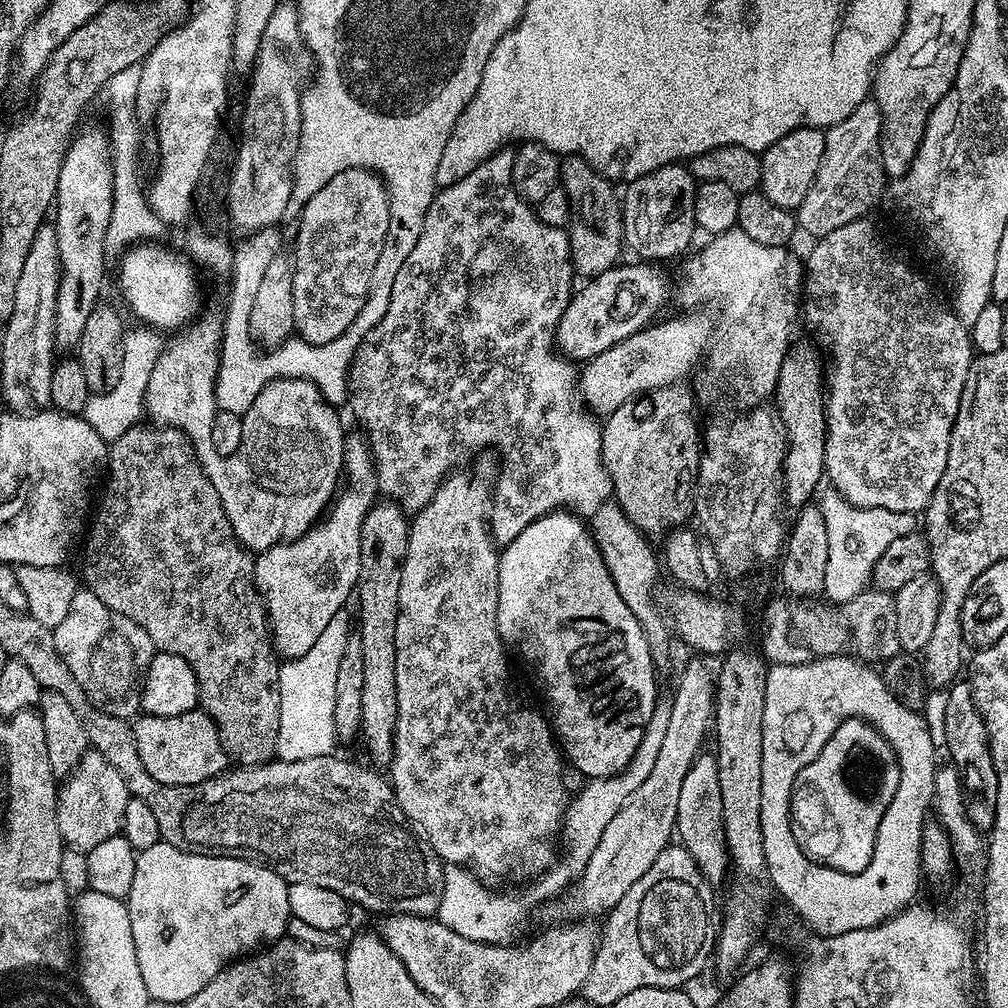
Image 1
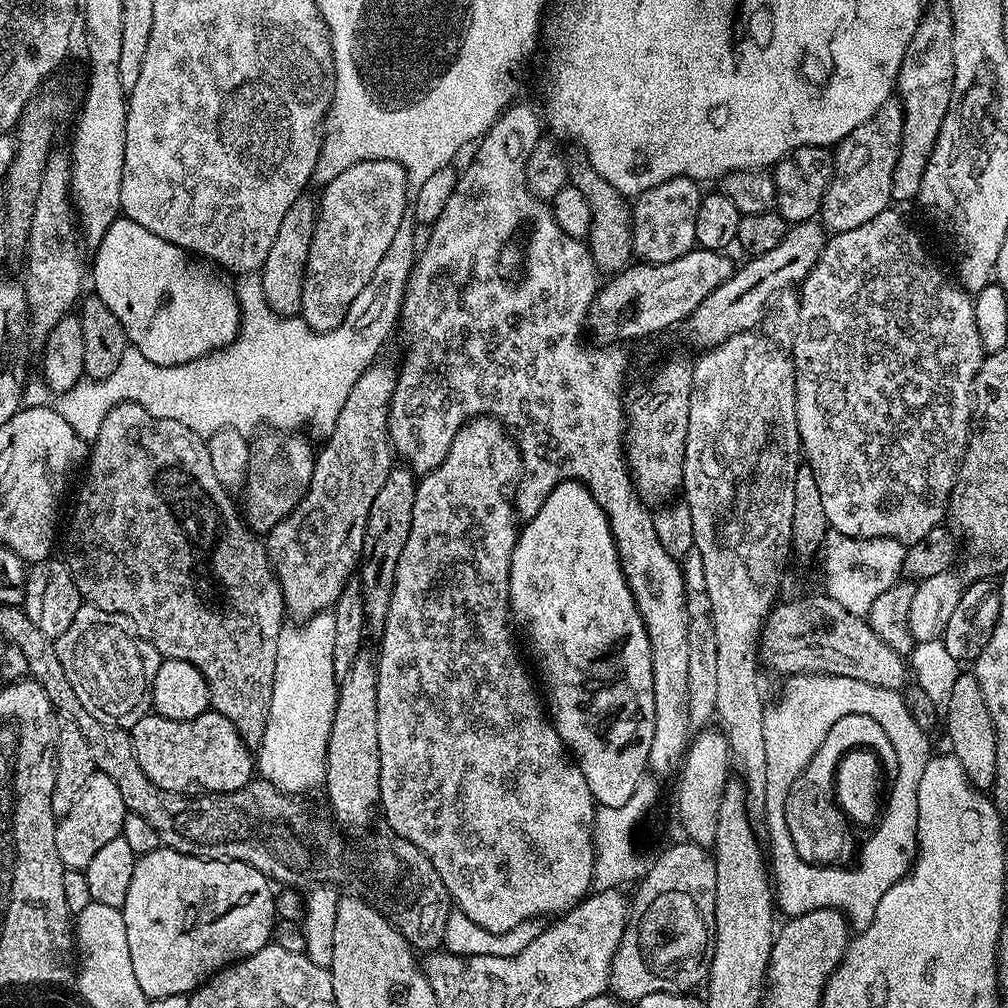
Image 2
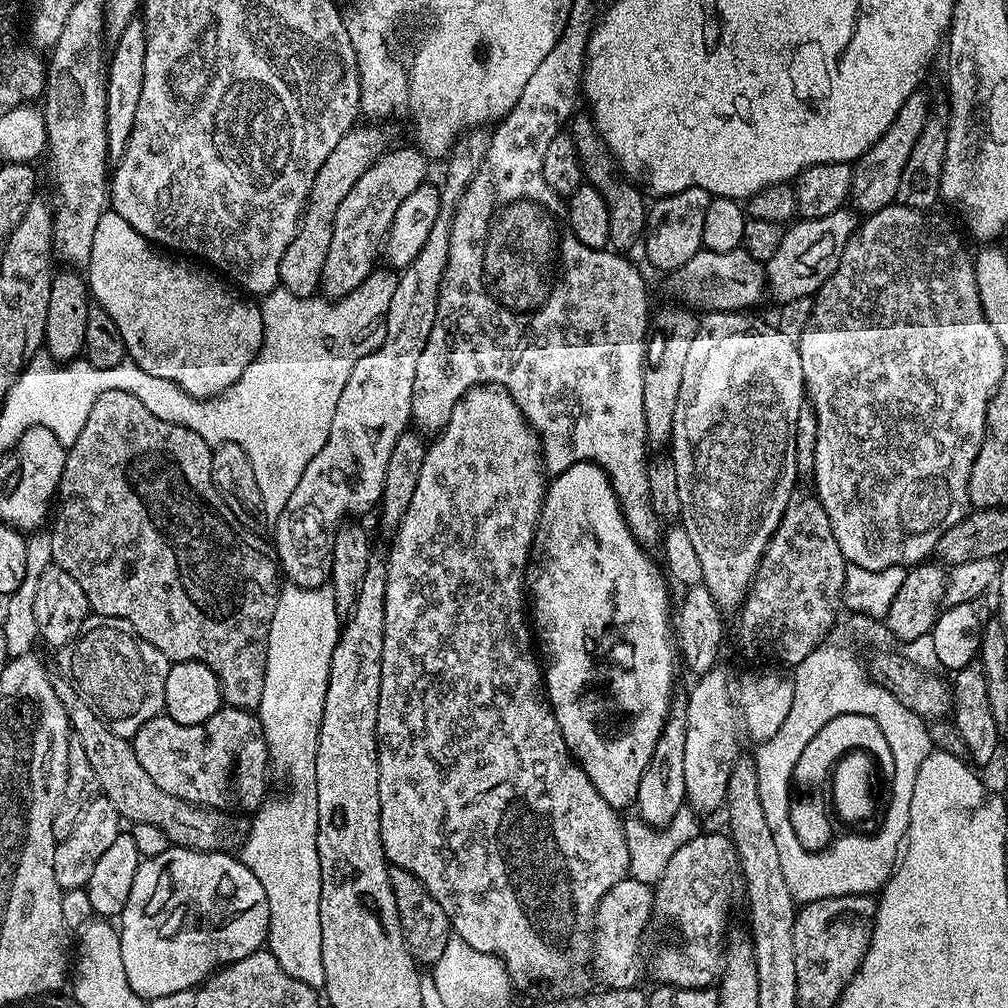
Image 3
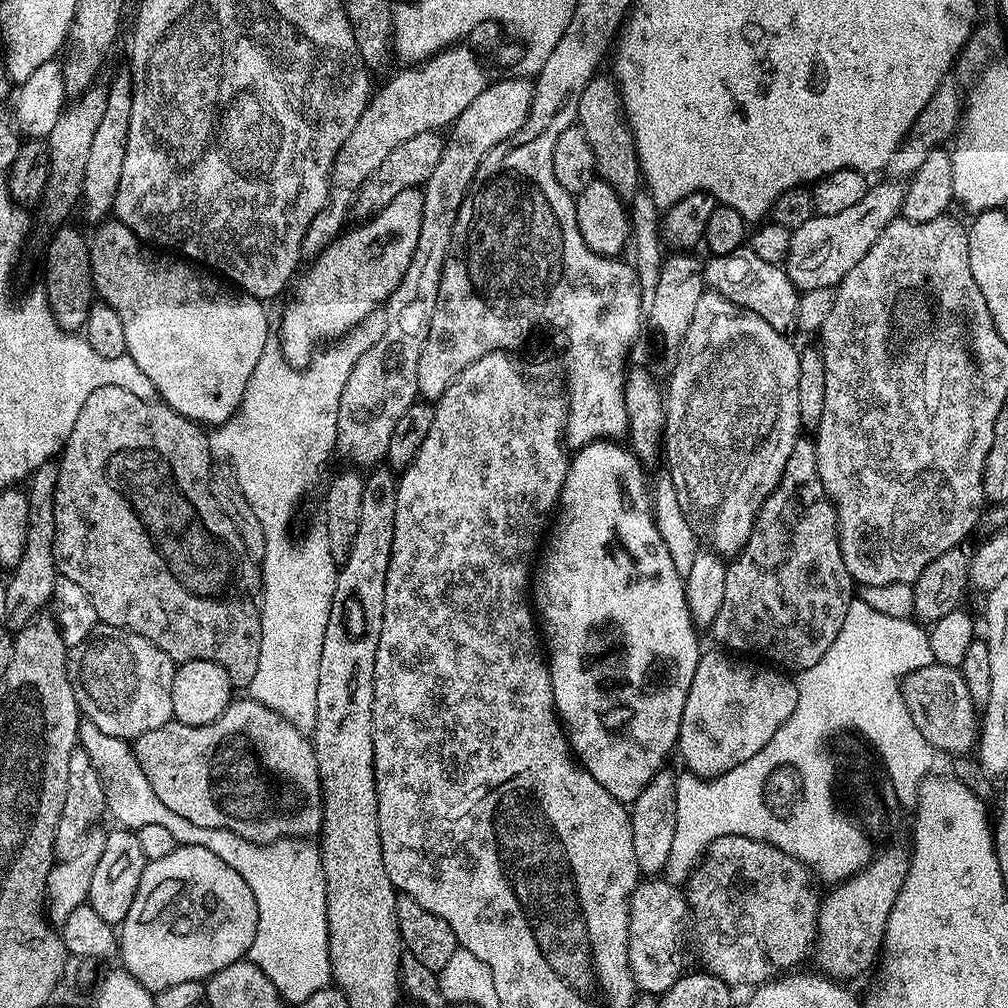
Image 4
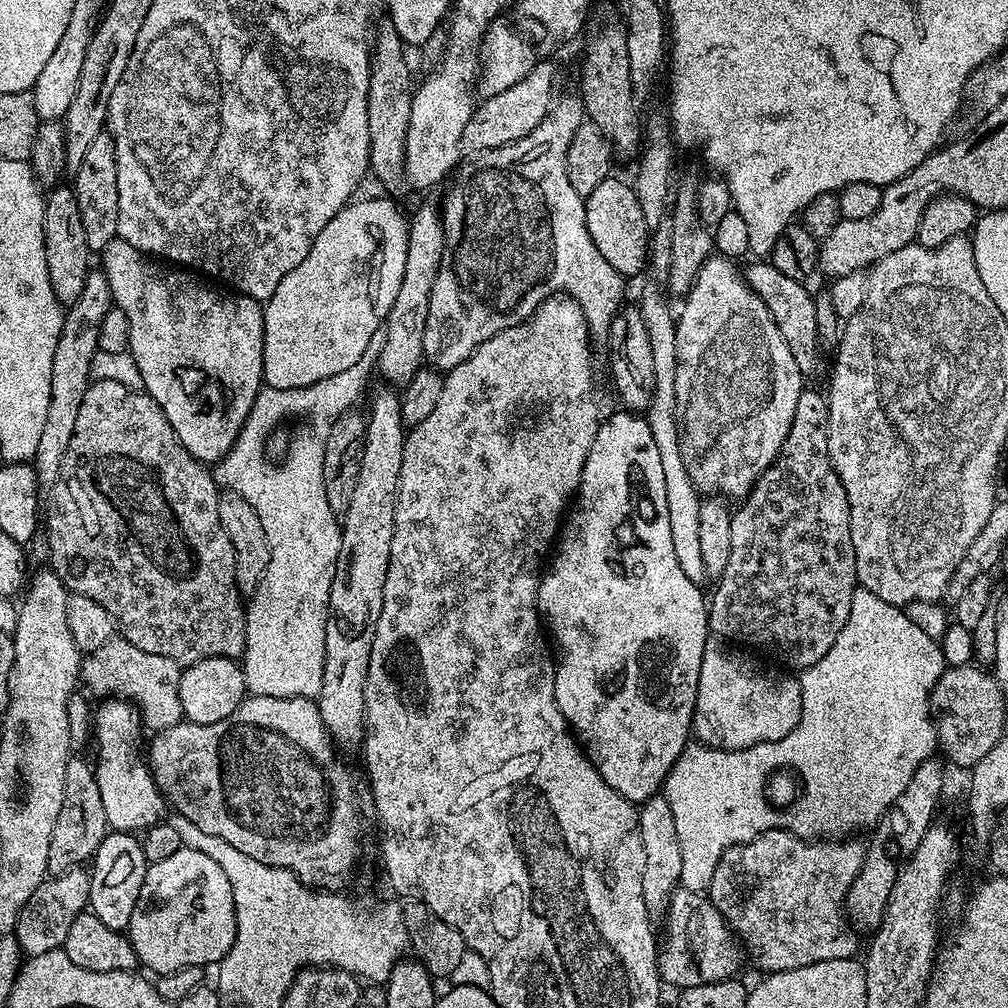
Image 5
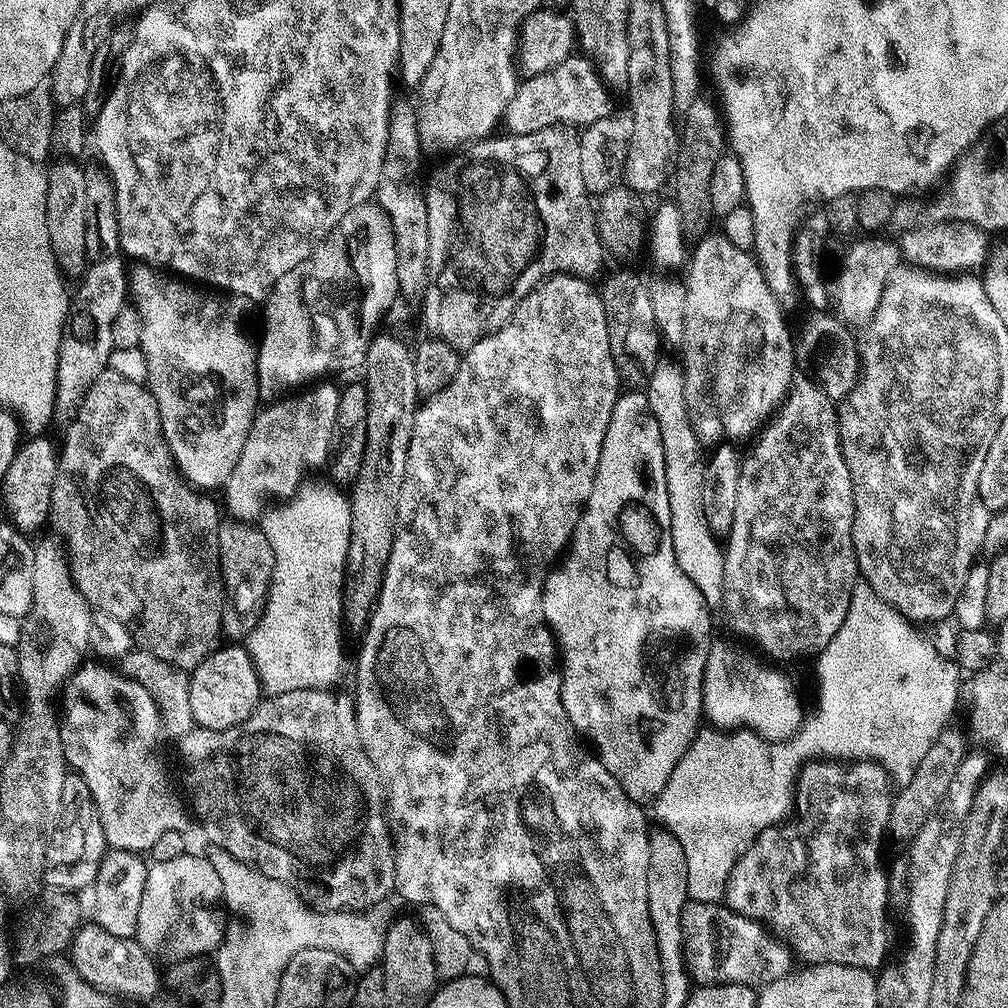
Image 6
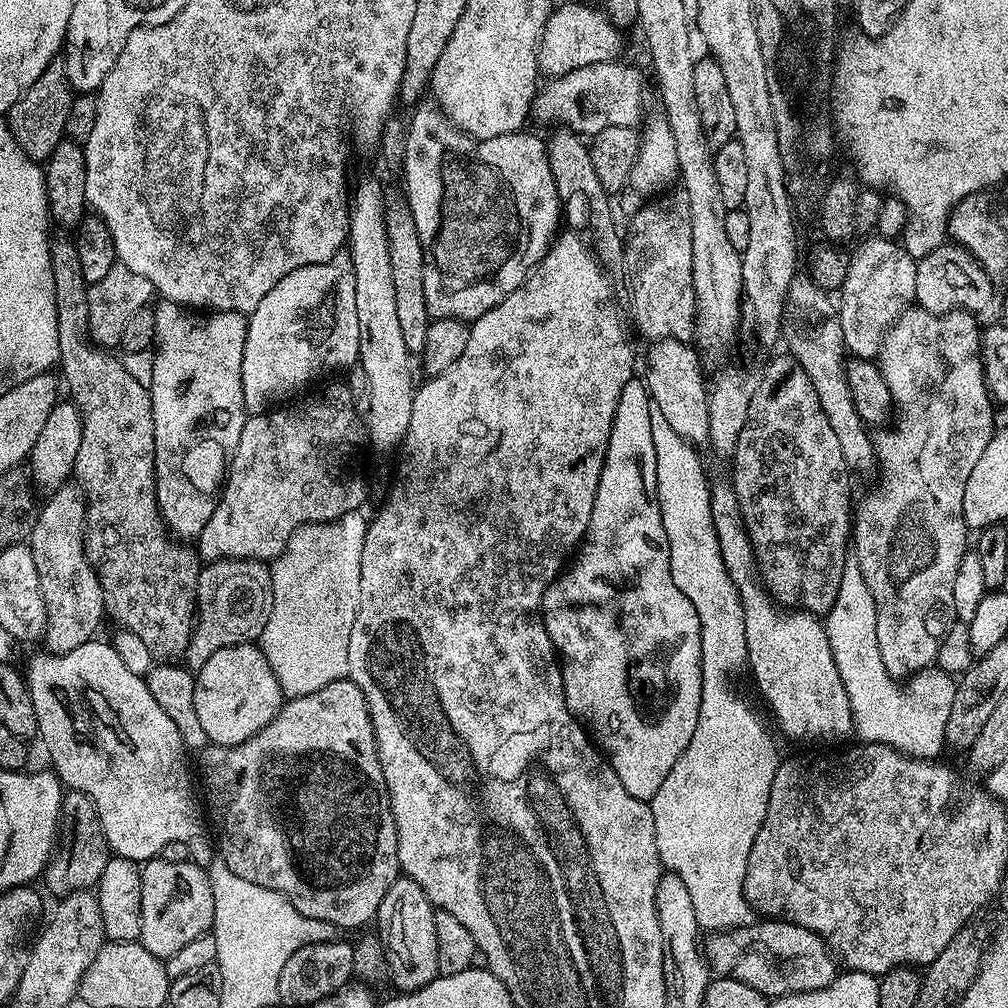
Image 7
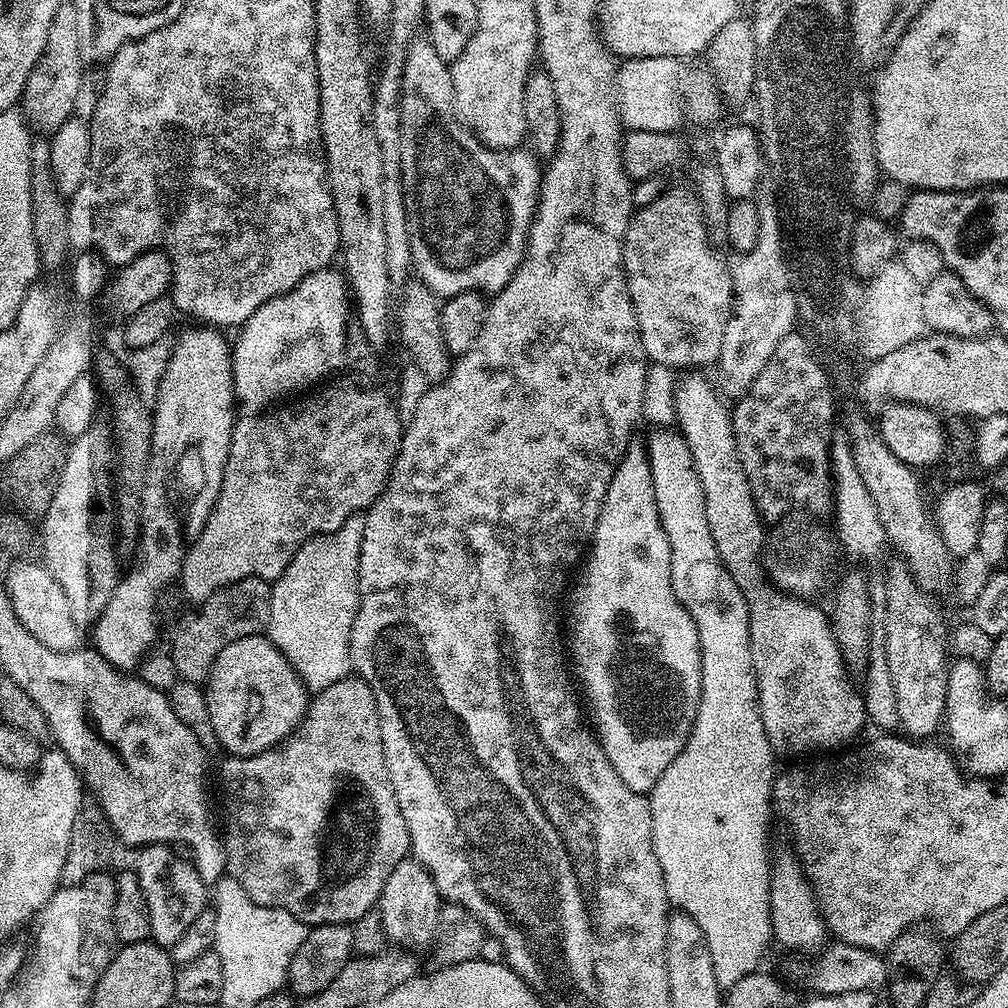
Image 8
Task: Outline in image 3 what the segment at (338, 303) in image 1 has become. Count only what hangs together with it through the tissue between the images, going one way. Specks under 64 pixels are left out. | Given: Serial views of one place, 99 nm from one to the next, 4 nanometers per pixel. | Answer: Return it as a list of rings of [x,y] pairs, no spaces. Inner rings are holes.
[[[412,147],[413,149],[394,148],[385,151],[384,155],[377,158],[368,167],[366,174],[362,174],[362,178],[358,178],[358,182],[354,182],[354,186],[350,186],[350,194],[346,194],[346,198],[342,198],[342,206],[338,206],[338,214],[334,214],[332,233],[330,234],[330,250],[326,254],[326,266],[322,266],[322,278],[320,279],[320,288],[329,301],[335,302],[343,299],[344,296],[349,296],[373,272],[375,264],[372,263],[376,260],[376,252],[378,256],[390,226],[394,222],[394,214],[398,214],[398,206],[402,206],[402,202],[410,194],[414,194],[414,190],[418,190],[420,184],[425,183],[427,176],[424,175],[428,172],[429,157],[415,147]]]

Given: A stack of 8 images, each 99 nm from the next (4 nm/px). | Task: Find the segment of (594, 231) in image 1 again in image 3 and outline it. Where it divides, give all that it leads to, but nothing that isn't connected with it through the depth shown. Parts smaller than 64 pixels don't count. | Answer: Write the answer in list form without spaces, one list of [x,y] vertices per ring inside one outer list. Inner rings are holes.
[[[573,115],[570,121],[570,135],[574,142],[574,150],[578,150],[580,169],[584,172],[584,180],[592,184],[598,190],[598,194],[604,196],[604,201],[610,214],[610,234],[608,239],[611,247],[616,250],[628,250],[632,243],[637,243],[641,236],[636,232],[636,224],[644,224],[646,219],[646,196],[637,188],[627,176],[623,175],[613,158],[604,139],[598,134],[596,123],[591,115]]]

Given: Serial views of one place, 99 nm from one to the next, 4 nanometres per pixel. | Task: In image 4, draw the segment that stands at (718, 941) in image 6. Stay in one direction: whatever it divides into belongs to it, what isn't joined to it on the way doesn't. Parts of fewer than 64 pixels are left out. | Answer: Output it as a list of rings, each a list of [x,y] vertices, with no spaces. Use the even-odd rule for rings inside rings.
[[[644,878],[632,891],[628,911],[628,957],[633,969],[644,964],[642,988],[648,994],[662,994],[678,982],[680,968],[680,944],[688,940],[690,909],[688,897],[677,885],[666,878]]]

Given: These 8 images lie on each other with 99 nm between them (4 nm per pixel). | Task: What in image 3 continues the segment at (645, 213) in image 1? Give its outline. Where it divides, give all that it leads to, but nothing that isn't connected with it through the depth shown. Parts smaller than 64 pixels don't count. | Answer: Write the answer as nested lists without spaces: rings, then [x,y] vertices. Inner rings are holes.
[[[701,188],[682,190],[678,194],[661,196],[655,201],[656,204],[647,209],[644,222],[644,235],[642,245],[648,260],[656,268],[661,268],[665,274],[680,268],[694,254],[702,251],[702,226],[706,219],[706,206],[714,199],[711,192]]]

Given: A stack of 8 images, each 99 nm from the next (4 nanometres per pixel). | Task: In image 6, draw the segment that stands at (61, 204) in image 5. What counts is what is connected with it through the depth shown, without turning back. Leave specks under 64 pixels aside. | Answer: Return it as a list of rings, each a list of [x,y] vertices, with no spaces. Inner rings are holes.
[[[62,158],[47,169],[46,230],[50,230],[50,246],[65,277],[83,277],[90,261],[84,256],[86,250],[86,182],[88,175],[77,161]]]

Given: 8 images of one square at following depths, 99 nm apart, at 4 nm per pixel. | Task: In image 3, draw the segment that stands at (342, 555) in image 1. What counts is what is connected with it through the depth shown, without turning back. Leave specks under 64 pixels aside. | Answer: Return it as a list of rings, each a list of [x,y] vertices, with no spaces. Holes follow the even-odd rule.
[[[469,130],[452,145],[452,151],[446,157],[448,165],[444,168],[444,181],[439,181],[438,184],[440,190],[438,218],[434,218],[434,226],[426,237],[426,244],[422,246],[422,250],[418,250],[418,258],[414,258],[414,262],[410,262],[408,267],[399,273],[394,298],[390,298],[384,340],[354,366],[354,371],[350,374],[350,382],[346,382],[342,390],[342,398],[338,398],[338,410],[334,410],[334,422],[330,422],[330,438],[326,438],[326,446],[322,446],[322,450],[314,454],[302,478],[298,478],[298,486],[294,486],[290,498],[284,503],[284,509],[275,517],[275,559],[283,575],[299,588],[323,588],[329,583],[332,575],[332,547],[338,529],[349,518],[360,518],[356,516],[370,511],[371,508],[373,511],[374,506],[380,503],[382,486],[386,482],[386,465],[390,462],[390,450],[394,450],[394,442],[410,424],[412,391],[418,370],[418,358],[434,324],[436,302],[450,254],[452,215],[456,212],[462,194],[468,189],[474,174],[486,158],[489,139],[487,131]]]

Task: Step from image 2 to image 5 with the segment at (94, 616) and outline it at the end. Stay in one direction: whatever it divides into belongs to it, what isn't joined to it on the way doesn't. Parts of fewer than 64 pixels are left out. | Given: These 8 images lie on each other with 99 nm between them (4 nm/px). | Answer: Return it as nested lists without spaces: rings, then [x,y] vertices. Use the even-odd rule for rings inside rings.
[[[113,638],[107,640],[98,650],[87,653],[80,662],[80,680],[92,692],[97,692],[100,698],[123,698],[140,709],[142,724],[145,729],[159,730],[181,723],[184,711],[178,698],[181,665],[170,658],[162,658],[162,654],[146,654],[146,650],[138,650],[129,640]]]

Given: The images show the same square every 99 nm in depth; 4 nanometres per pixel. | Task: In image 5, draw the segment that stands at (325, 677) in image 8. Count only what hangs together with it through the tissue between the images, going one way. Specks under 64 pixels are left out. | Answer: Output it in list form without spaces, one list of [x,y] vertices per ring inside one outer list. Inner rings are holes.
[[[387,331],[376,332],[374,338],[370,338],[370,346],[366,346],[366,354],[362,354],[362,358],[358,358],[358,362],[354,362],[350,370],[342,370],[342,374],[334,374],[305,388],[278,390],[267,386],[261,387],[234,446],[224,455],[224,459],[219,461],[218,468],[228,472],[228,480],[232,483],[229,485],[244,496],[246,502],[250,502],[250,506],[254,506],[262,522],[262,530],[266,530],[266,542],[270,542],[270,566],[266,566],[262,582],[256,587],[256,591],[251,593],[244,621],[244,686],[253,696],[316,698],[322,690],[322,674],[326,662],[326,626],[330,615],[330,586],[336,573],[342,529],[337,513],[332,512],[330,502],[326,502],[326,486],[322,478],[324,439],[328,437],[330,425],[342,413],[359,405],[356,403],[360,400],[360,391],[367,386],[368,375],[377,367],[387,337]],[[295,416],[305,416],[308,425],[293,438],[292,445],[284,456],[284,465],[281,468],[272,468],[267,454],[264,453],[264,439],[275,430],[276,424],[282,423],[283,420],[292,420]]]

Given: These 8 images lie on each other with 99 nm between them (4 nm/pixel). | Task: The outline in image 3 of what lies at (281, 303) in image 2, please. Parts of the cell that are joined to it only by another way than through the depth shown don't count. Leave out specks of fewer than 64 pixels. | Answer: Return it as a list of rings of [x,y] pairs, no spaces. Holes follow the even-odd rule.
[[[360,127],[349,128],[342,142],[338,142],[334,150],[330,150],[330,158],[322,162],[322,170],[318,170],[314,178],[314,186],[310,190],[308,200],[304,203],[304,213],[300,216],[297,232],[282,254],[279,283],[283,291],[289,292],[291,296],[306,300],[317,295],[322,278],[322,266],[326,266],[326,254],[330,250],[334,214],[338,214],[338,206],[342,206],[342,198],[350,194],[350,186],[354,186],[354,182],[358,182],[358,178],[362,178],[362,174],[366,174],[368,167],[384,155],[389,147],[382,129]]]

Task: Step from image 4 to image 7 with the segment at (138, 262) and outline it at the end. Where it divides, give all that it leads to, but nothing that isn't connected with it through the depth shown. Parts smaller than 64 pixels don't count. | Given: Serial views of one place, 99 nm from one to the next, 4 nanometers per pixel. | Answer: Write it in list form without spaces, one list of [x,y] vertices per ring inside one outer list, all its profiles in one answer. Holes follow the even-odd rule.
[[[165,299],[159,303],[154,308],[156,342],[154,378],[150,389],[156,439],[156,501],[160,504],[160,515],[165,525],[177,537],[196,538],[216,509],[228,474],[228,462],[238,446],[238,438],[242,438],[242,426],[250,415],[242,394],[242,354],[246,346],[248,316],[242,312],[215,310],[205,314]]]

